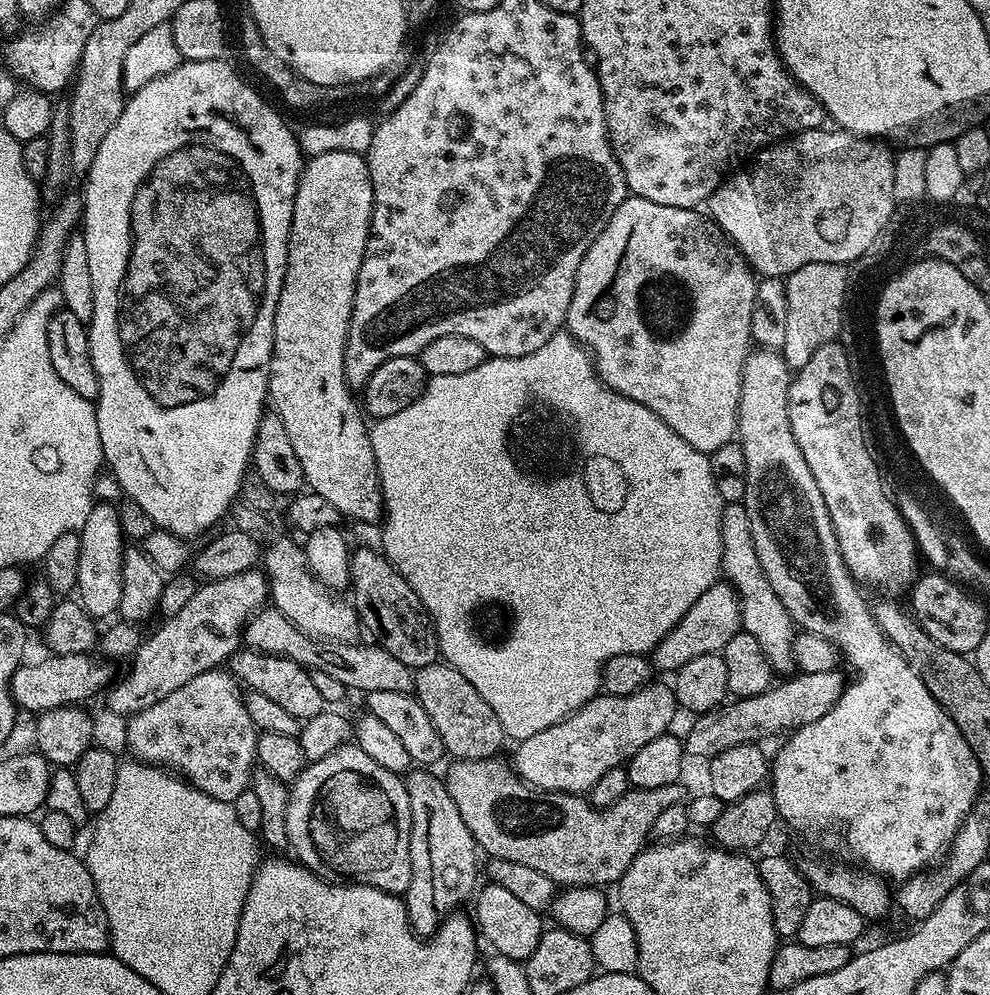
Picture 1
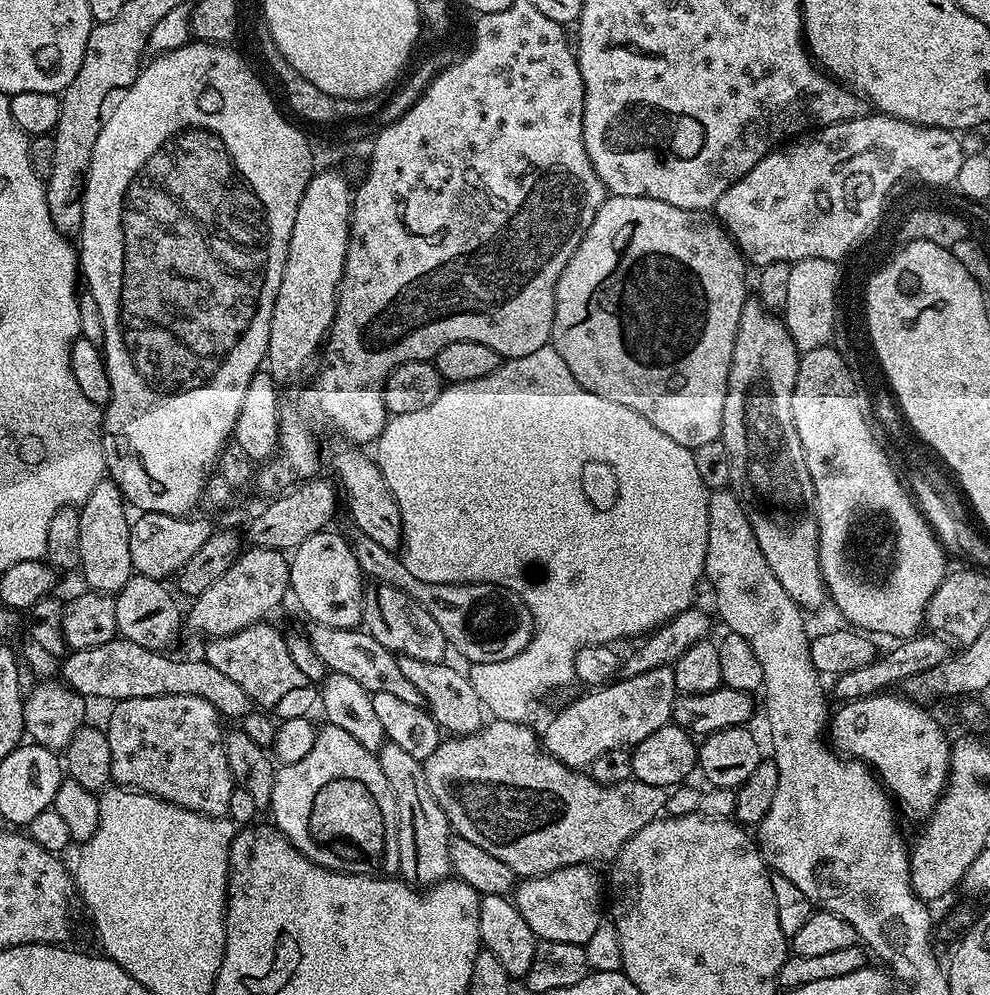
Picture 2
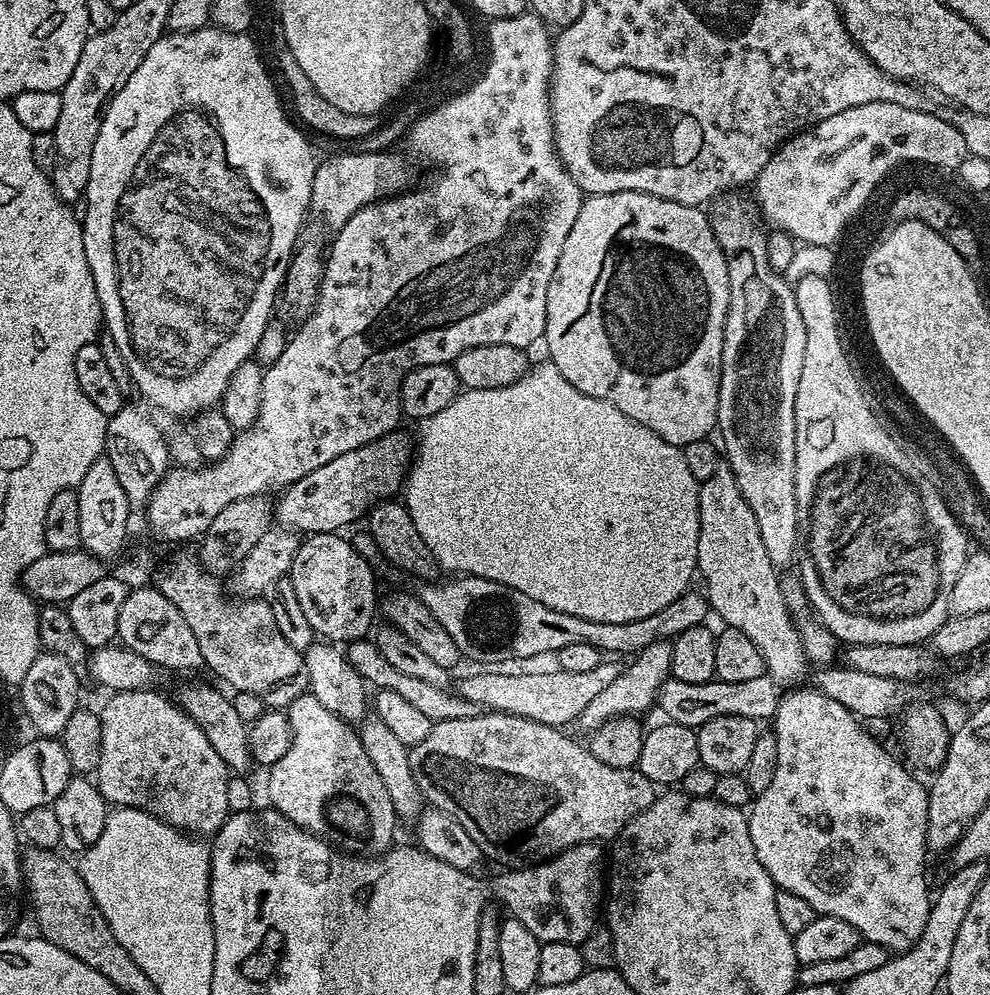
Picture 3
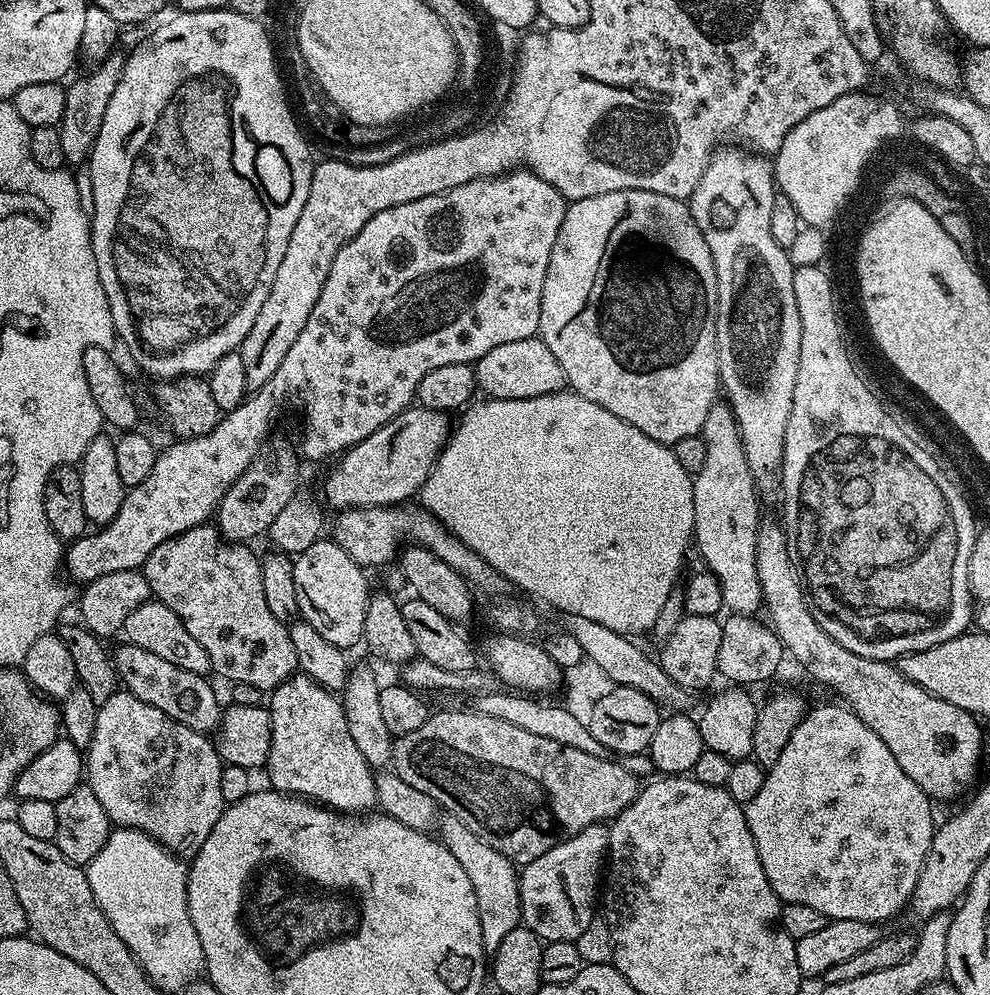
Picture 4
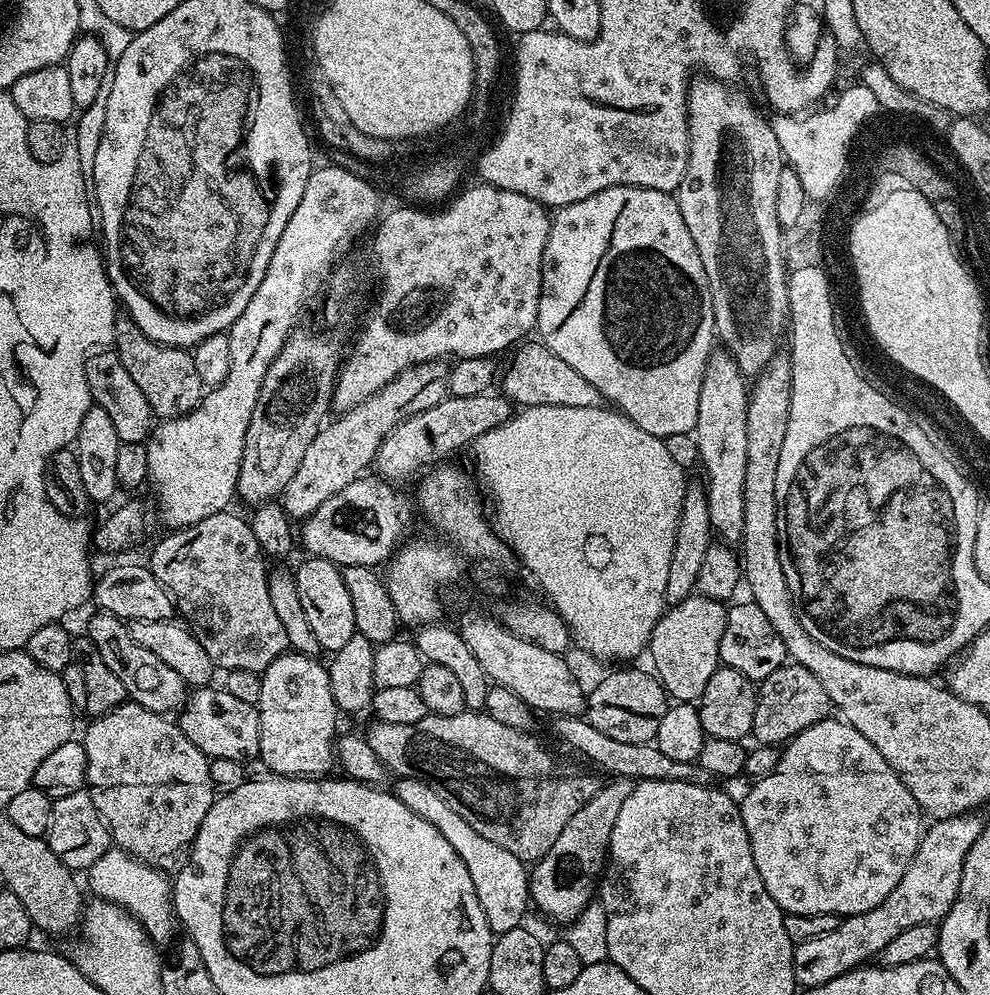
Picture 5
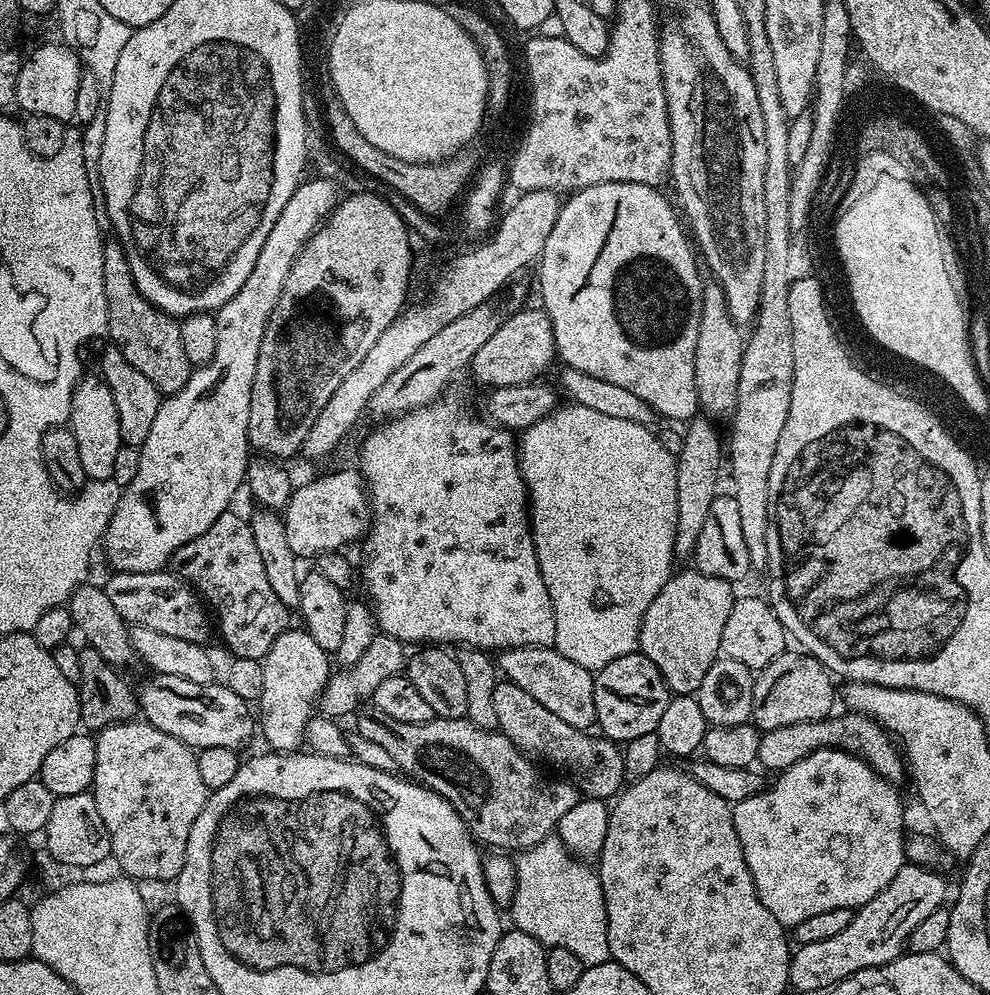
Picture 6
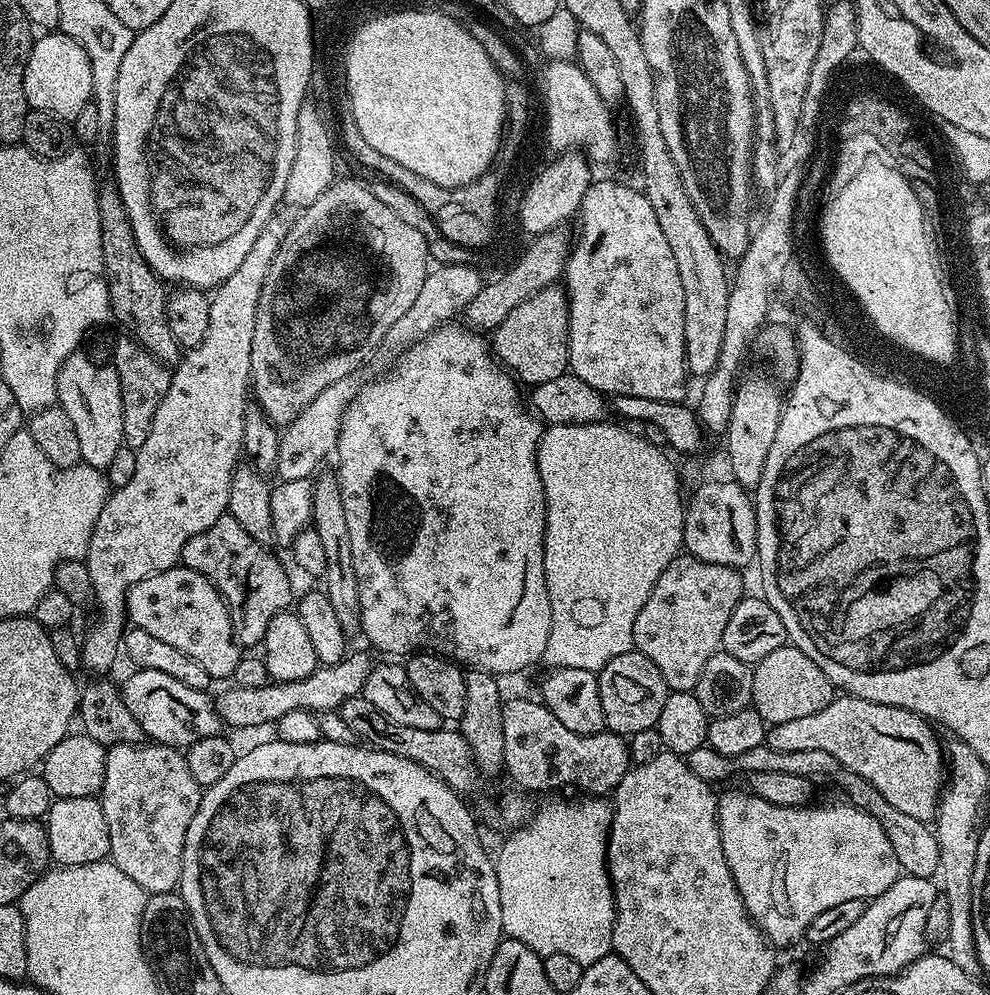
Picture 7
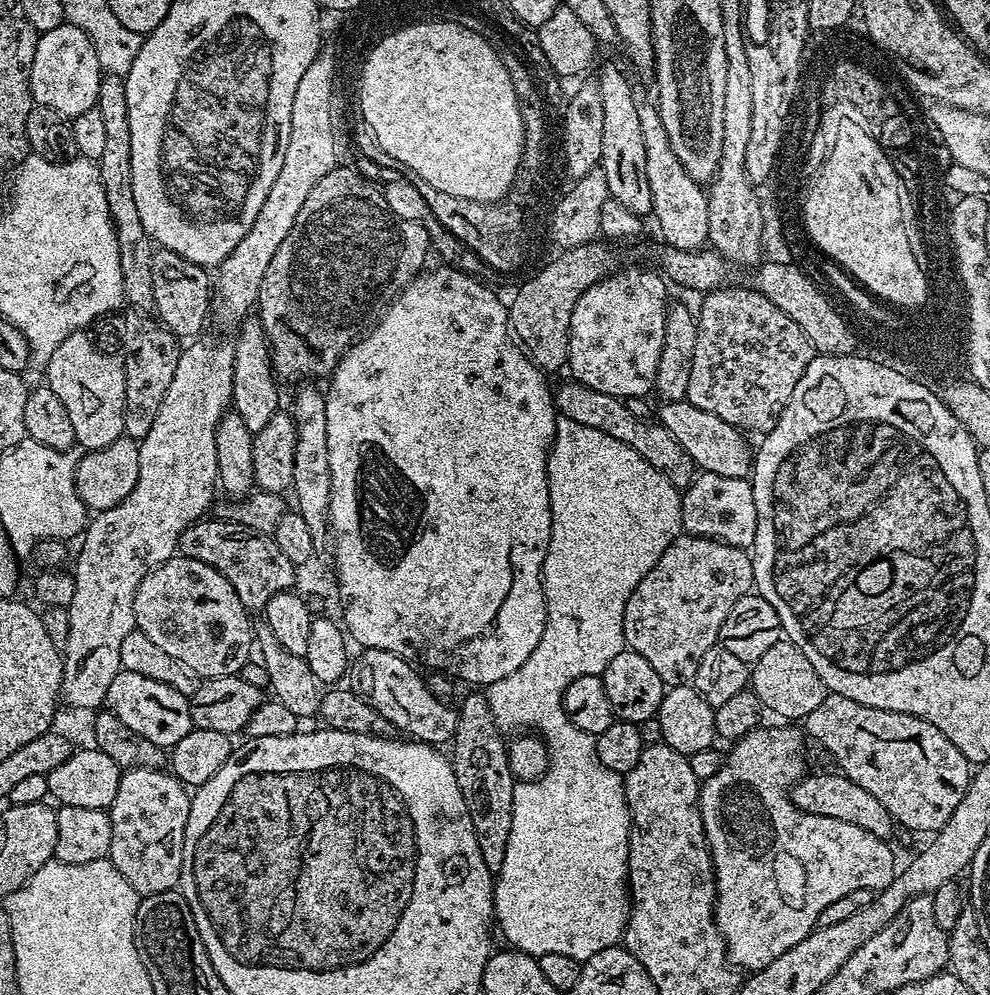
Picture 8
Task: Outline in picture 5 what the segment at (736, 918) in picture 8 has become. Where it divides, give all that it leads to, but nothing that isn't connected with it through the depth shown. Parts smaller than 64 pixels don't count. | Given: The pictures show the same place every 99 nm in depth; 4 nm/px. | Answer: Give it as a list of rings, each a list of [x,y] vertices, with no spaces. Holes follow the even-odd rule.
[[[843,718],[820,720],[814,726],[802,730],[792,747],[780,752],[780,760],[774,770],[766,774],[766,778],[755,781],[751,785],[752,789],[745,794],[744,800],[739,801],[742,822],[750,838],[750,850],[754,854],[754,866],[758,866],[758,874],[762,874],[766,890],[770,890],[770,898],[778,902],[785,914],[834,914],[843,918],[874,910],[874,906],[886,902],[886,898],[890,898],[890,890],[894,890],[894,886],[902,882],[902,874],[906,874],[920,845],[922,810],[918,802],[914,802],[914,794],[910,794],[910,790],[906,790],[906,782],[902,782],[902,778],[898,778],[898,774],[890,770],[890,762],[886,762],[886,758],[878,754],[878,746],[862,738],[862,734],[858,734],[858,730],[854,730],[854,726],[850,726]]]

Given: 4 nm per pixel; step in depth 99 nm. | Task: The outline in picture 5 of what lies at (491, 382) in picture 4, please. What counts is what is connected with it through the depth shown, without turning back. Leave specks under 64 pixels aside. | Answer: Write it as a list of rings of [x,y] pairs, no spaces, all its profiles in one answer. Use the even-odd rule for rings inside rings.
[[[524,342],[511,353],[512,361],[508,369],[503,369],[502,384],[504,380],[503,395],[512,401],[513,405],[533,408],[534,406],[590,406],[600,408],[602,397],[598,386],[586,382],[578,370],[573,370],[554,350],[550,350],[544,343]]]

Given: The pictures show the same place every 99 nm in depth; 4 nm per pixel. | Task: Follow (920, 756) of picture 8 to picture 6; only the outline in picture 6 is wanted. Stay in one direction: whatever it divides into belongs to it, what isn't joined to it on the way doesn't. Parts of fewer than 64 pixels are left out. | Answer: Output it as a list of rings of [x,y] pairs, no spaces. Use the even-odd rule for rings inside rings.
[[[848,710],[843,714],[845,716],[832,714],[823,720],[798,722],[794,726],[778,726],[778,730],[763,733],[758,742],[759,767],[776,774],[794,762],[806,758],[814,750],[841,748],[844,752],[855,752],[886,781],[897,782],[896,780],[902,779],[903,776],[905,779],[906,761],[888,731],[878,721],[870,716],[863,716],[860,712]]]

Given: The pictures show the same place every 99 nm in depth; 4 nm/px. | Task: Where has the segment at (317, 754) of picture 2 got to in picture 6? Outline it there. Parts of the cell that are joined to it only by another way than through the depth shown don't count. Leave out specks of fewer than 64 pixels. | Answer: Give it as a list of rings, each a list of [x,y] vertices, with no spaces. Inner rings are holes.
[[[289,626],[285,628],[282,634],[278,634],[278,638],[274,638],[274,646],[270,646],[270,650],[264,655],[262,661],[264,669],[262,670],[263,675],[263,685],[262,685],[262,694],[260,695],[258,701],[258,707],[260,707],[260,712],[258,708],[258,732],[264,735],[264,740],[268,743],[267,747],[273,752],[294,752],[297,751],[305,743],[304,731],[306,726],[310,722],[310,718],[314,715],[314,709],[317,707],[320,695],[322,690],[326,686],[328,677],[330,675],[330,667],[328,668],[328,660],[330,664],[329,653],[322,650],[322,646],[318,646],[318,642],[314,642],[314,638],[310,638],[310,634],[304,631],[303,627],[300,626]]]

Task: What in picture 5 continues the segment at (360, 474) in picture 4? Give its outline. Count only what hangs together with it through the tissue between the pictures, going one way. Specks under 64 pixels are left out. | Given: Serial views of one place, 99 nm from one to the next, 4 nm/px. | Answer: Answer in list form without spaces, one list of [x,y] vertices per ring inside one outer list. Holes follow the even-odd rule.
[[[489,390],[470,398],[449,394],[442,402],[438,402],[438,406],[430,406],[430,410],[422,410],[422,414],[406,418],[385,438],[382,446],[378,446],[375,471],[380,471],[377,473],[389,482],[408,480],[419,468],[431,469],[447,461],[459,448],[467,449],[479,436],[494,430],[513,415],[512,401],[503,394],[495,396],[494,393]]]

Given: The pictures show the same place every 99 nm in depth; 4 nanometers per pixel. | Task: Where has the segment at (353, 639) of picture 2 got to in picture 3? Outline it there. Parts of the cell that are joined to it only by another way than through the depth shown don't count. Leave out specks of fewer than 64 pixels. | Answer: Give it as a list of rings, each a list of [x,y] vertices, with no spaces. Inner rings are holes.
[[[371,639],[351,641],[347,645],[346,655],[350,666],[358,670],[365,684],[376,690],[394,690],[402,699],[409,701],[420,711],[425,718],[430,718],[433,724],[438,722],[450,722],[454,718],[474,718],[481,715],[482,709],[474,702],[462,698],[460,693],[449,690],[432,682],[422,682],[422,678],[413,678],[410,674],[401,674],[398,669],[377,650],[375,643]]]

